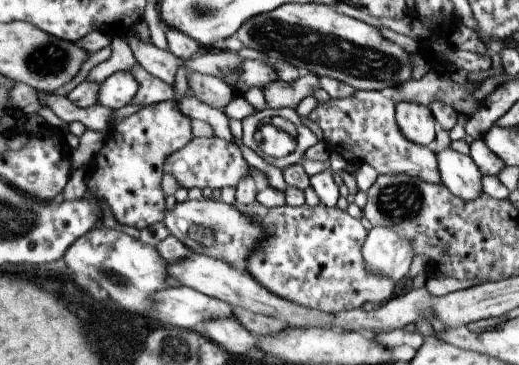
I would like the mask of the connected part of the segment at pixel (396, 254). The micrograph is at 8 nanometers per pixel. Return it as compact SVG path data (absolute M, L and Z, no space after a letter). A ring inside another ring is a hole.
M372 227L362 245L366 271L382 273L394 283L408 274L414 256L412 243L388 227Z

